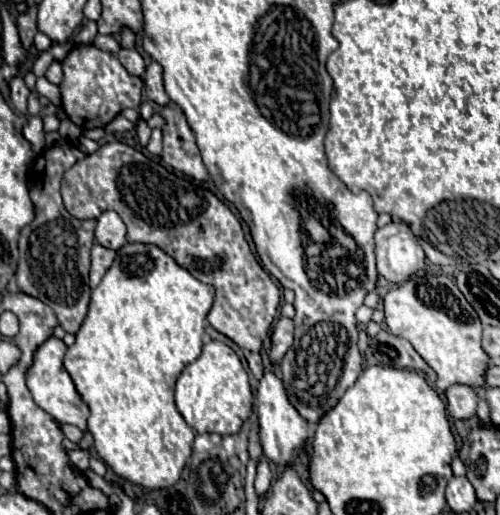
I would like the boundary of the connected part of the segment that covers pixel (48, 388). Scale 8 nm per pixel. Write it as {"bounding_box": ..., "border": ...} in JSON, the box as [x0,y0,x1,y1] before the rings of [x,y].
{"bounding_box":[26,337,88,433],"border":[[[48,337],[42,345],[38,345],[38,349],[34,351],[34,359],[32,365],[26,369],[26,385],[34,397],[34,403],[44,409],[46,413],[50,413],[58,423],[70,423],[76,425],[82,433],[86,433],[88,409],[82,403],[82,399],[78,397],[78,391],[74,389],[74,383],[70,379],[70,375],[66,373],[62,359],[66,353],[66,345],[62,339],[58,337]]]}

